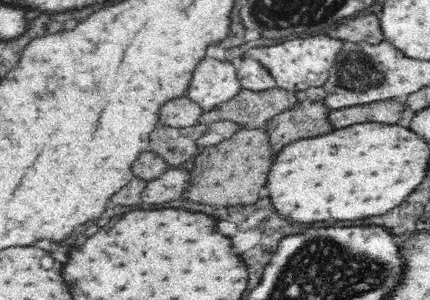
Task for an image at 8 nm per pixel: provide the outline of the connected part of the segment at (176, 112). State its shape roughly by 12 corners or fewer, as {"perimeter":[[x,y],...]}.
{"perimeter":[[187,96],[162,106],[159,125],[198,125],[204,110]]}

